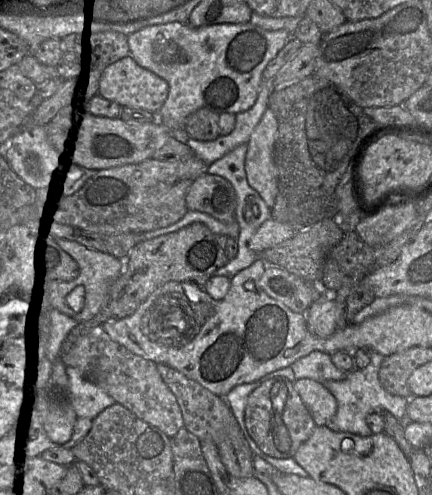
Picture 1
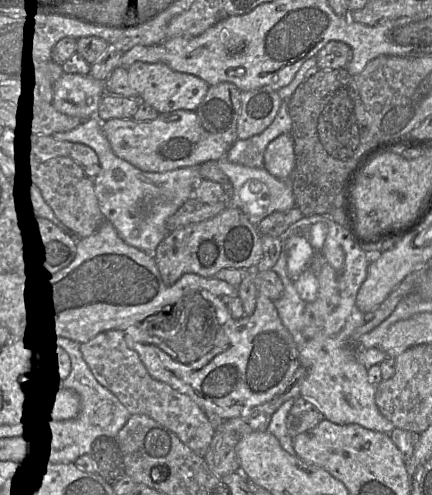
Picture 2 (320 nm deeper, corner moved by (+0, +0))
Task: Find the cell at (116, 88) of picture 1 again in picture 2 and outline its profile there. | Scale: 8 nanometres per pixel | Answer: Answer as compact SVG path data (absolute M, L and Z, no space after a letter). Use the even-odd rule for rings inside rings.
M135 62L128 69L128 77L130 85L137 90L140 99L153 106L160 114L177 110L196 111L210 88L210 85L201 78L174 71L163 62Z

